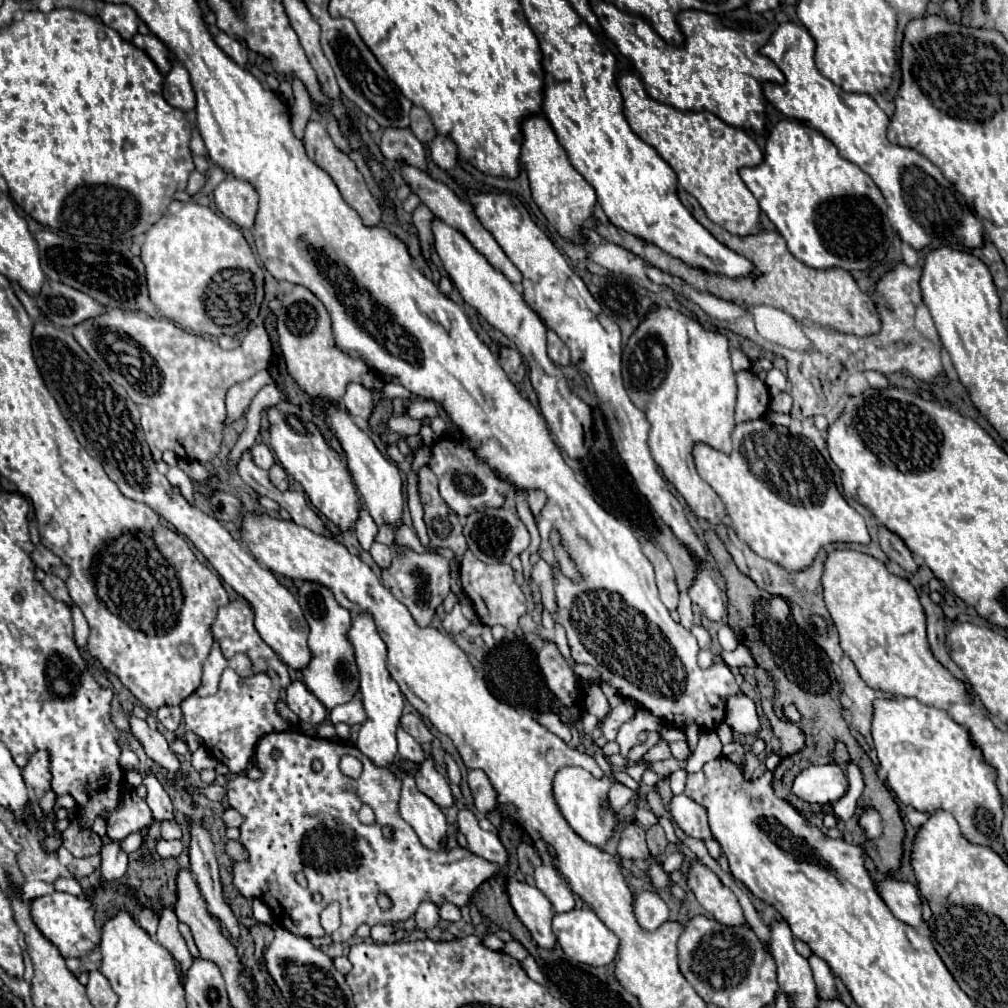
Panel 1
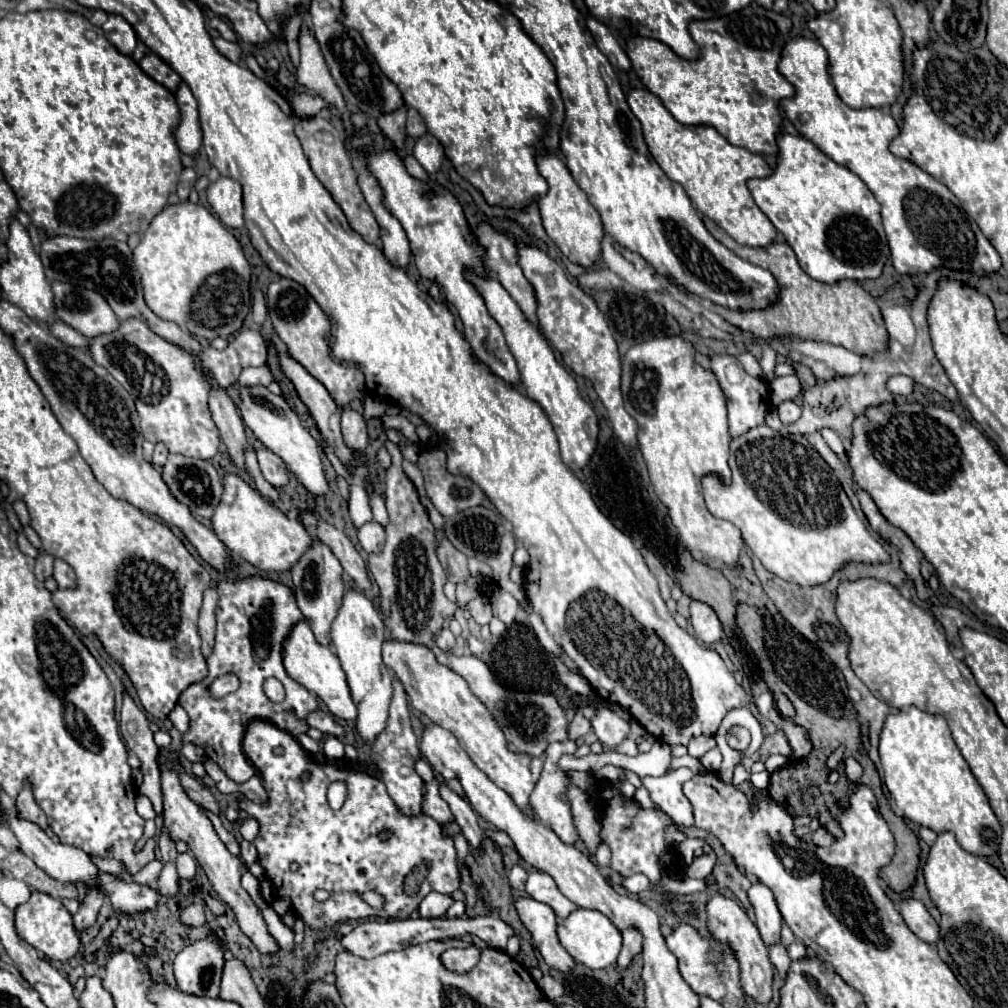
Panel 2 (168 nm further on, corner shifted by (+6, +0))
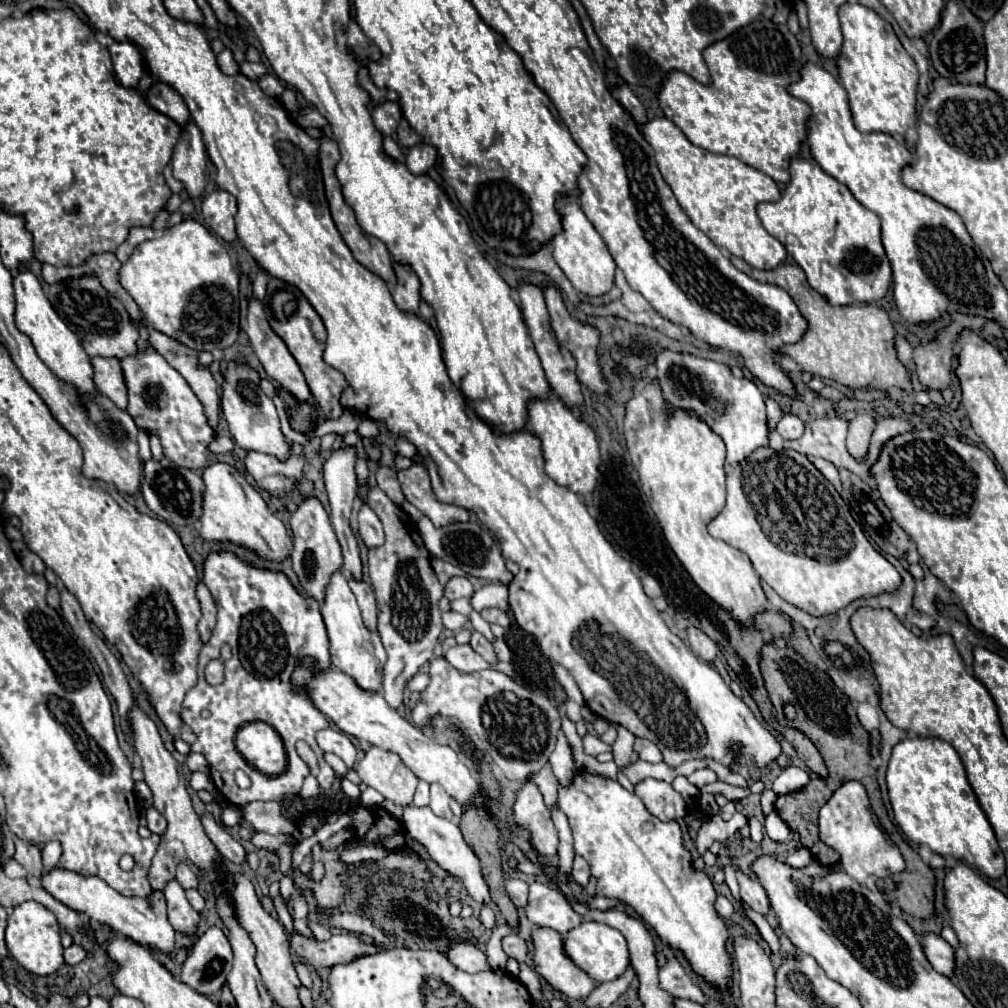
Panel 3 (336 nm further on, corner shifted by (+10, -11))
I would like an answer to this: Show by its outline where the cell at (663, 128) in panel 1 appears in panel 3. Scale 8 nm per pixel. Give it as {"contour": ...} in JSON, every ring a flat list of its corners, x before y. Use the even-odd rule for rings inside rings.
{"contour":[[654,118,642,124,640,130,654,148,658,168,670,184,682,210,716,246,760,270,774,270,786,260,786,248,766,232,756,214,756,206,760,202,776,202,780,198,780,190,770,176,734,156,712,154,694,146,684,132,666,118]]}

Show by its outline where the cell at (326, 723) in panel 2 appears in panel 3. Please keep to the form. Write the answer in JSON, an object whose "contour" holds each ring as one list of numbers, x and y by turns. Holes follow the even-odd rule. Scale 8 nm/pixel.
{"contour":[[326,728,326,730,320,730,320,732,316,734,316,740,318,740,318,746,320,746,324,752,332,752,332,754,336,754,336,756,340,756,340,758,344,760,344,764,346,764,346,768,348,768,346,778,348,778,350,782,362,784,362,780,358,778,358,774,352,770,358,752,356,752,354,744,350,742,350,738,348,738,344,732,334,730,334,728]]}

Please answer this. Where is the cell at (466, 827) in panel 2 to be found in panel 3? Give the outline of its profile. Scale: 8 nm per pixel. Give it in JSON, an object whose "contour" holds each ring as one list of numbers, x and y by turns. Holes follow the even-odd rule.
{"contour":[[430,784,430,808,436,816,452,818,448,802,450,802,450,796,444,792,444,788,440,784]]}

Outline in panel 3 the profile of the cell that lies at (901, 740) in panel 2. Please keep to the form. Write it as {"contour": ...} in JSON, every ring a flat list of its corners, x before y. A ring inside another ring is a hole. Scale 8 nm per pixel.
{"contour":[[922,736,902,740,894,746,886,782,896,822,910,842,926,844,934,854,964,862,988,878,1000,878,1006,872,994,830,966,780,958,752,948,742]]}

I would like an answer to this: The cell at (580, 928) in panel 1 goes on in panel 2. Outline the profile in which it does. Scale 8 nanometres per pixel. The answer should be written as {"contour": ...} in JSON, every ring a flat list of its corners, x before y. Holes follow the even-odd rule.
{"contour":[[576,909,566,919,560,919,558,921,558,939,560,939,562,947,574,957,576,963,582,963,590,969,604,969,604,967,616,963,618,953,622,949,622,935,614,927,614,923,600,911,590,911,590,909]]}

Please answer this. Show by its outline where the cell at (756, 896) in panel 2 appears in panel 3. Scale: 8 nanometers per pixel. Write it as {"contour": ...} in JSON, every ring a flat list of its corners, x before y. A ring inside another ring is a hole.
{"contour":[[736,870,736,878,740,884,742,900,748,902,752,910,756,910,760,914,768,914,770,902,768,902,768,896,766,896,766,890,762,888,762,884,758,880,752,880,750,876,746,876,742,870]]}

